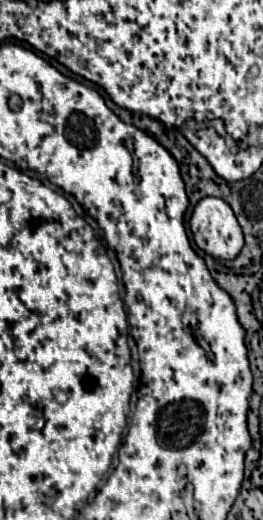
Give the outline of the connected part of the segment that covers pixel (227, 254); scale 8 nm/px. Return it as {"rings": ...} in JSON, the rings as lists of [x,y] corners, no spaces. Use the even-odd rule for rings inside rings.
{"rings":[[[201,199],[191,217],[191,231],[197,247],[217,259],[235,259],[243,249],[243,231],[223,199]]]}

